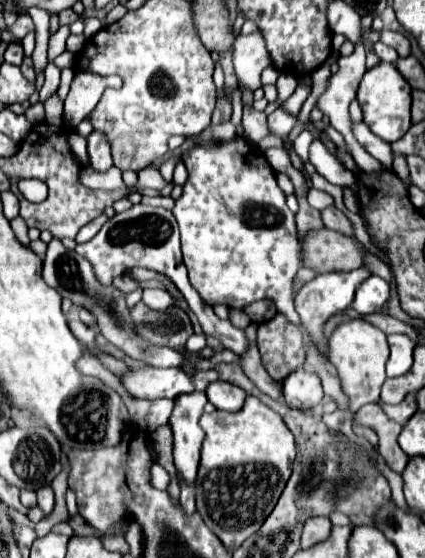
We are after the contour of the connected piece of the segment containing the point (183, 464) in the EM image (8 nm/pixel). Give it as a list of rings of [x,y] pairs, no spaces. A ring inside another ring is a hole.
[[[195,391],[193,395],[179,395],[169,417],[169,425],[173,429],[175,467],[189,483],[195,481],[199,467],[199,451],[205,439],[205,431],[199,425],[205,405],[207,395],[203,391]]]

